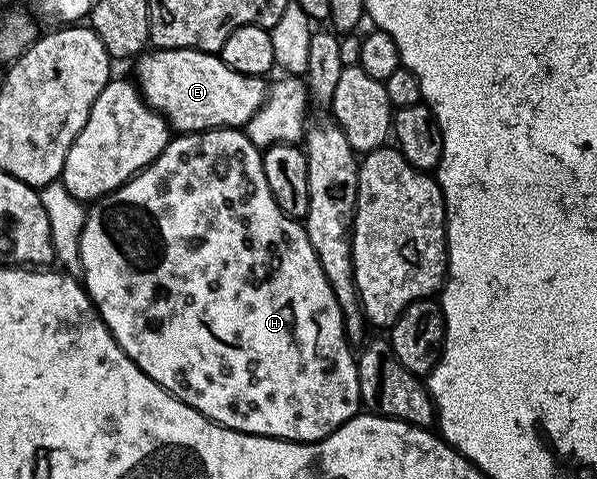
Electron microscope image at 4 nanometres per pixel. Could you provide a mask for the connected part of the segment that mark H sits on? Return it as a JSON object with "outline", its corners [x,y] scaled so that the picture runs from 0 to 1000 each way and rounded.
{"outline":[[[362,265],[357,273],[295,280],[280,309],[241,357],[146,432],[142,470],[136,478],[132,534],[139,555],[136,589],[199,727],[251,791],[263,795],[263,804],[358,883],[452,916],[528,925],[556,908],[573,883],[603,864],[601,762],[591,733],[588,741],[591,724],[575,689],[575,656],[564,637],[564,620],[558,620],[558,603],[538,562],[538,545],[531,545],[531,528],[518,503],[513,472],[503,459],[486,457],[464,428],[464,420],[457,420],[457,403],[451,403],[451,378],[444,378],[436,309],[427,307],[405,271]]]}

